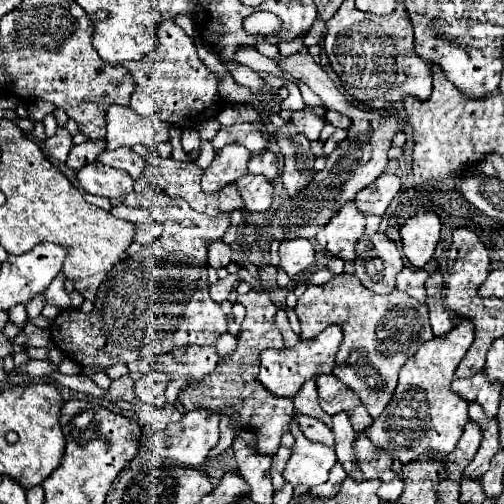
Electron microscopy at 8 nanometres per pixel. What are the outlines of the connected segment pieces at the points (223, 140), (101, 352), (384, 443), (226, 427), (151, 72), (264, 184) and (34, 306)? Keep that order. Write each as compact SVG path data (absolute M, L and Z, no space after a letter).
M264 121L264 129L258 131L254 125L248 125L248 123L236 123L236 125L230 125L230 127L224 127L218 131L218 135L212 139L212 145L214 145L214 151L218 153L224 145L228 143L238 143L238 145L244 145L246 149L250 149L250 153L260 153L262 149L268 147L270 143L270 135L266 131L266 121Z
M150 187L148 193L132 192L122 196L124 204L130 207L152 205L152 215L158 215L162 223L162 237L142 247L138 253L120 261L108 279L100 285L94 309L82 313L80 309L64 309L52 323L50 335L56 347L60 347L68 359L84 367L112 367L116 363L132 363L140 359L158 357L188 345L214 345L220 333L226 333L226 315L220 305L210 299L208 293L208 241L218 239L218 217L196 213L184 199L172 199L160 187Z
M462 319L460 325L456 325L444 339L434 337L432 341L426 341L412 357L414 363L404 363L390 403L366 431L378 449L384 449L394 461L400 463L420 459L436 461L452 453L464 431L464 425L468 423L468 403L450 391L450 383L472 341L474 325L472 321Z
M220 415L220 439L217 445L210 451L208 458L213 458L218 456L221 452L232 446L234 431L231 424L232 417L228 417L228 415Z
M164 21L160 25L158 47L150 55L142 61L128 61L124 67L136 81L130 107L140 115L160 117L160 121L166 121L172 127L198 127L212 119L226 103L218 91L220 77L200 61L194 41L174 21Z
M246 175L236 181L236 187L246 203L246 211L262 213L272 205L272 183L260 175Z
M36 295L32 301L26 303L26 313L28 313L28 317L30 317L30 319L32 319L32 317L38 317L40 311L42 311L42 307L44 307L44 297L42 297L42 295Z

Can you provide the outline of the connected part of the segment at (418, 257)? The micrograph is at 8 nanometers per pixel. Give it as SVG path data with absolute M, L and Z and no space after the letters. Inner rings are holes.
M434 211L418 213L400 225L400 241L408 261L422 269L434 255L440 237L440 219Z

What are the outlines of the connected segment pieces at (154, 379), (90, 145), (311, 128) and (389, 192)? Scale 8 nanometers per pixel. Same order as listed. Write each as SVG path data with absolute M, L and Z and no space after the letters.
M150 373L150 375L144 375L140 381L134 383L134 393L144 403L154 405L154 407L162 407L166 403L164 389L166 389L168 381L170 381L168 373Z
M90 139L80 145L72 145L66 165L72 169L82 169L84 165L90 165L92 161L96 161L104 149L106 149L106 145L102 139Z
M302 109L302 111L294 111L292 123L308 141L316 141L320 139L320 131L326 125L326 119L310 109Z
M384 173L370 187L362 189L356 195L356 207L360 209L360 213L366 213L366 215L384 215L386 207L396 197L400 187L402 183L396 175Z

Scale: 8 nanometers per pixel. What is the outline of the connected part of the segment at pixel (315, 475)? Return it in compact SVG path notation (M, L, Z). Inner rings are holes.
M292 421L290 431L296 437L292 447L292 457L286 463L284 479L292 485L320 485L328 481L328 471L336 463L336 455L332 447L308 441L300 427Z

